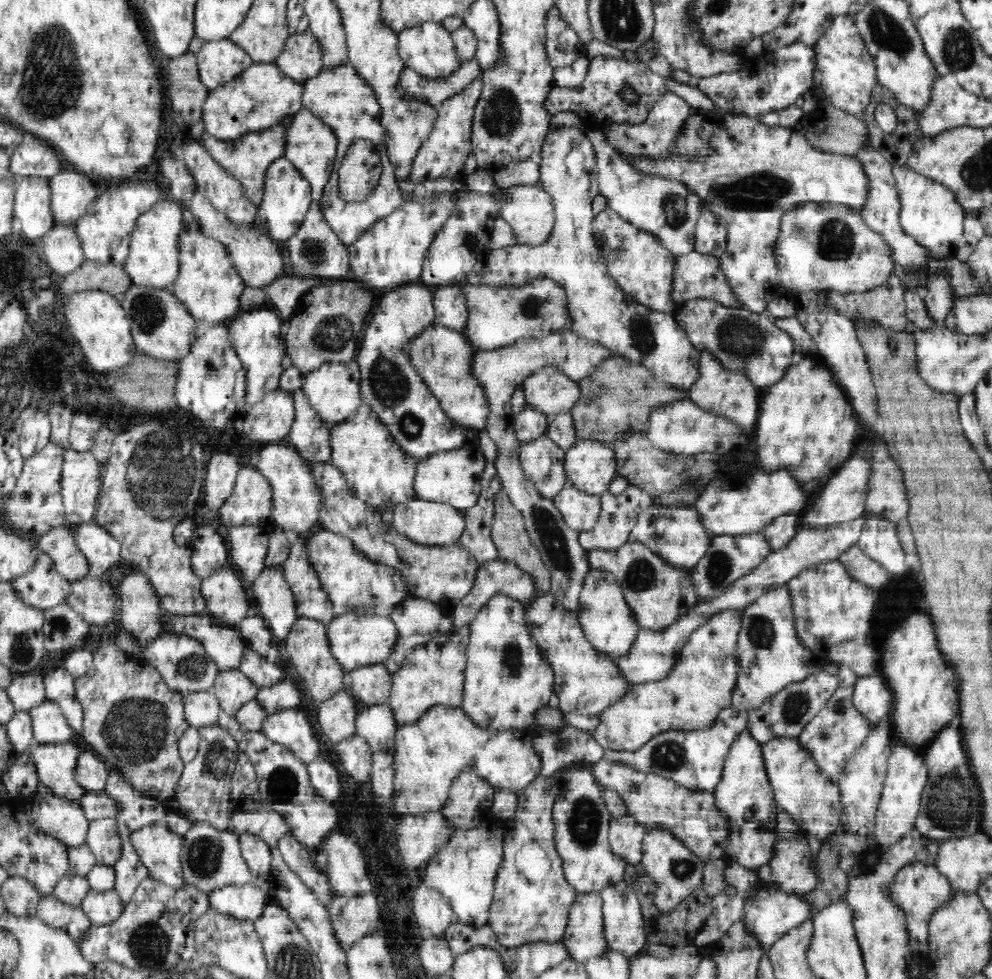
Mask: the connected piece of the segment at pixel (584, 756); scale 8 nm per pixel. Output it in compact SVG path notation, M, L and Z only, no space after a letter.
M566 724L564 732L551 734L550 732L536 732L534 748L540 755L542 768L540 775L553 776L564 770L570 764L588 764L598 762L604 754L604 749L588 732L574 729Z

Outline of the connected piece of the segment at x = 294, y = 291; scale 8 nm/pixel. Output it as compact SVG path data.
M286 275L277 278L271 282L271 285L265 286L263 290L271 298L271 306L276 310L276 313L282 320L288 320L293 314L293 307L298 299L316 286L318 286L316 280L292 278L291 275Z

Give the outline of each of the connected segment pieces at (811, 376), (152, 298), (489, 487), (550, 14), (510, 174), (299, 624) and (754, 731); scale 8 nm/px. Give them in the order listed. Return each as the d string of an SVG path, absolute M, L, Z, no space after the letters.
M818 356L802 358L802 362L788 367L788 374L784 374L775 385L769 386L762 393L762 404L760 405L758 424L753 429L756 433L758 446L758 462L764 470L780 470L788 468L798 482L810 485L810 480L818 479L818 476L830 476L830 472L851 456L855 450L858 437L857 414L854 414L852 405L843 389L836 384L833 372L827 364Z
M131 284L120 301L128 317L131 335L138 352L176 362L189 353L197 320L171 288L157 289Z
M488 464L482 475L482 490L478 502L464 510L466 526L458 542L482 564L499 559L497 546L491 537L494 495L502 490L501 480L495 467Z
M556 7L547 12L546 20L546 50L552 68L570 66L584 54L580 37Z
M533 153L523 162L498 170L493 176L494 183L500 190L512 186L540 186L540 164L541 154Z
M298 617L292 626L292 631L285 640L292 665L291 670L298 672L298 676L304 680L308 692L316 702L328 700L338 690L345 688L343 679L346 671L333 658L332 651L329 648L327 626L324 623Z
M820 670L802 682L789 684L778 694L764 701L760 708L748 711L748 731L760 744L776 738L797 738L815 714L820 712L820 708L826 704L832 692L840 686L840 682L839 676L831 676Z

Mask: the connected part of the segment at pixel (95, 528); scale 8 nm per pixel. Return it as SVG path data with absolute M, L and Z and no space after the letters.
M94 520L79 524L73 528L77 547L84 553L90 565L91 574L94 579L104 574L106 570L112 571L121 558L121 544L107 530L104 530Z

